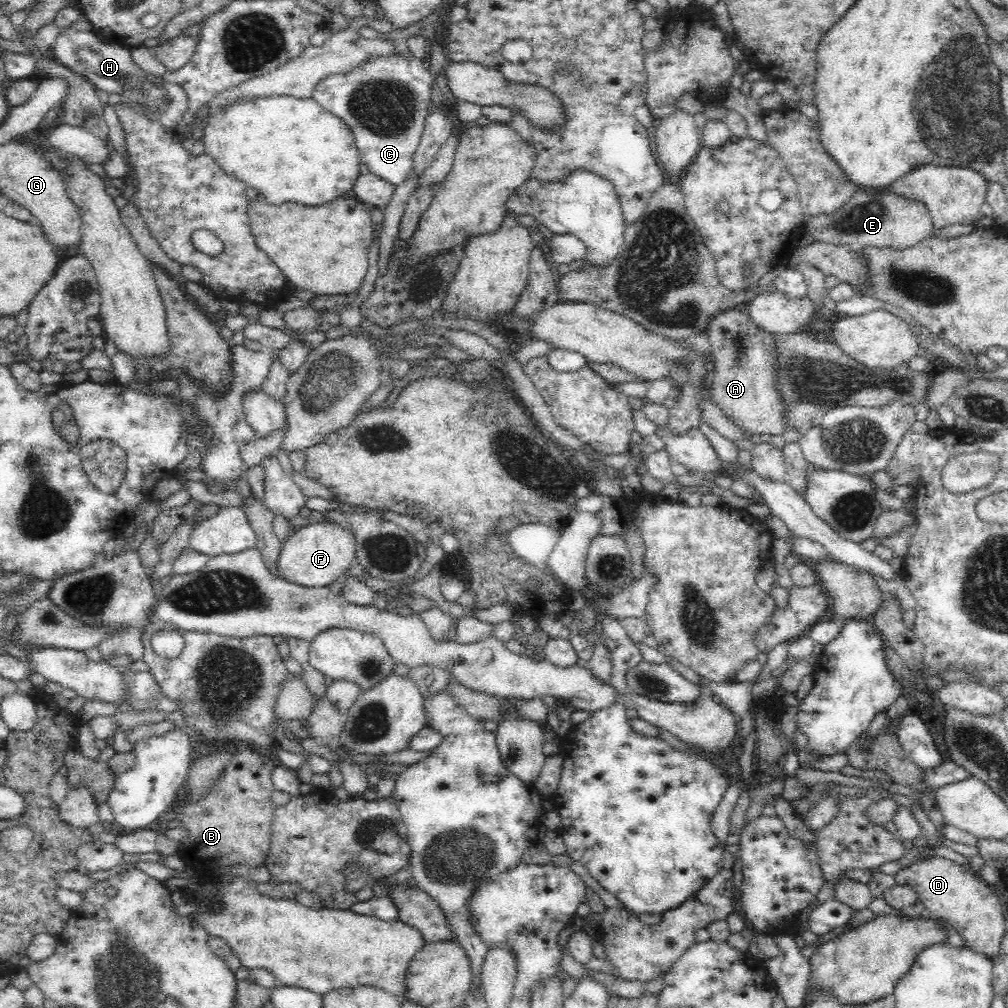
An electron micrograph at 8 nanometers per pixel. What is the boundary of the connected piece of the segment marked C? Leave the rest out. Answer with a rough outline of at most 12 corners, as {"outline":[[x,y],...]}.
{"outline":[[411,50],[316,84],[361,162],[410,175],[435,81]]}

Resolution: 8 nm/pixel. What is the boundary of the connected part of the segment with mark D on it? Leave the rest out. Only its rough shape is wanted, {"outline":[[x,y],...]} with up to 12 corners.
{"outline":[[924,855],[899,869],[926,913],[968,948],[1001,955],[1005,899],[967,865]]}

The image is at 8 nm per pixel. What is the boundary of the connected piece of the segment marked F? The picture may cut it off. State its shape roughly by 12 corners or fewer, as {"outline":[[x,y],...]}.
{"outline":[[331,519],[302,522],[278,573],[329,587],[354,560],[355,536]]}

